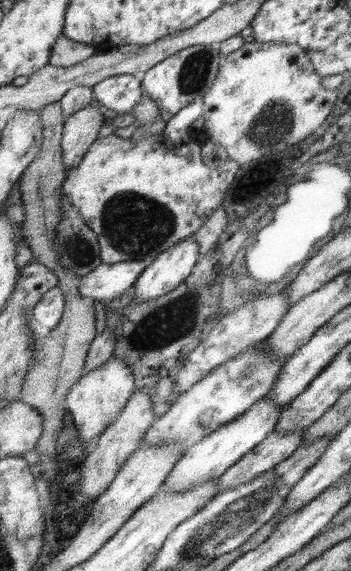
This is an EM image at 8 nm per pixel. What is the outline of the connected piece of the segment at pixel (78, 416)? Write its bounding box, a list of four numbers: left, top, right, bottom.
[64,356,138,448]

